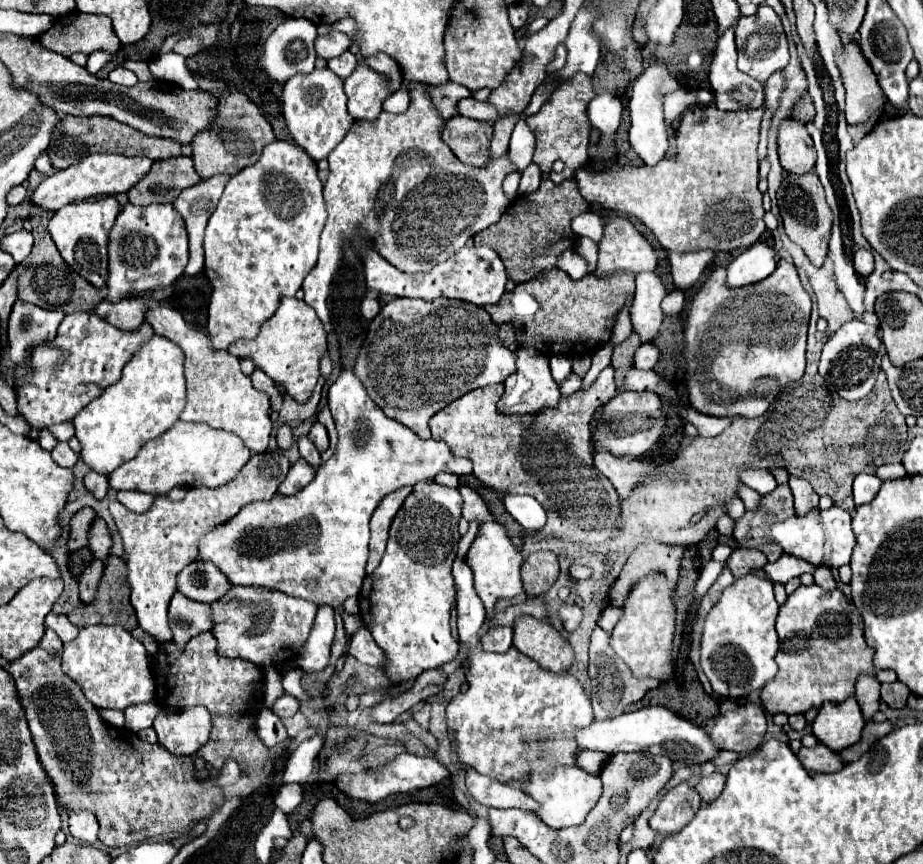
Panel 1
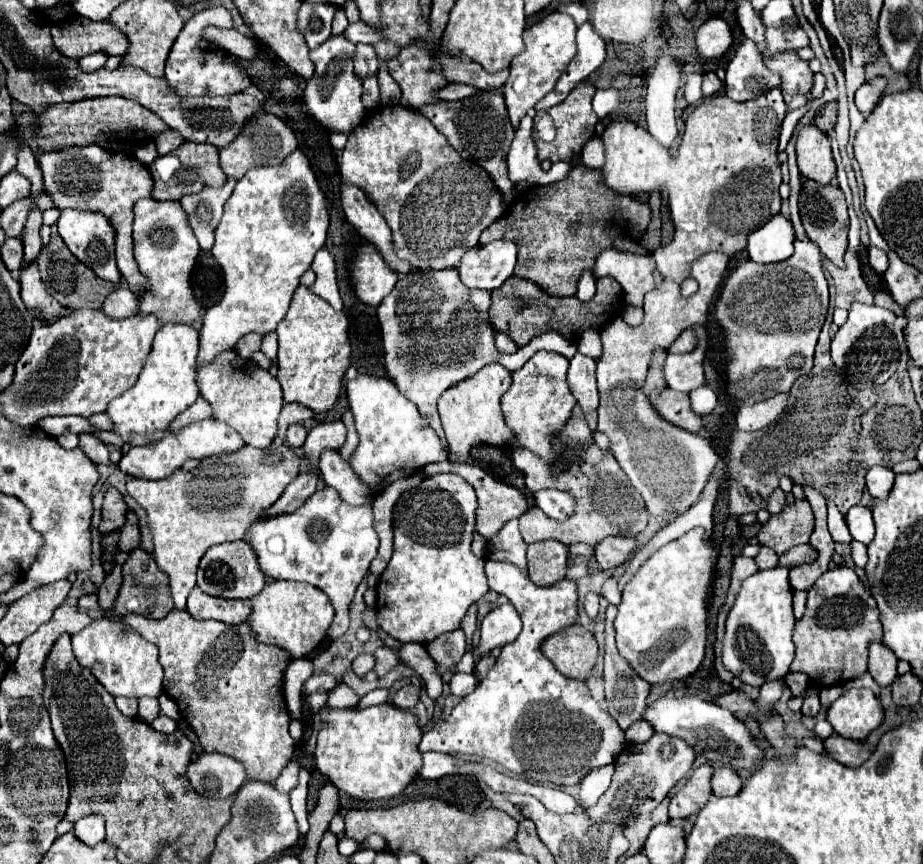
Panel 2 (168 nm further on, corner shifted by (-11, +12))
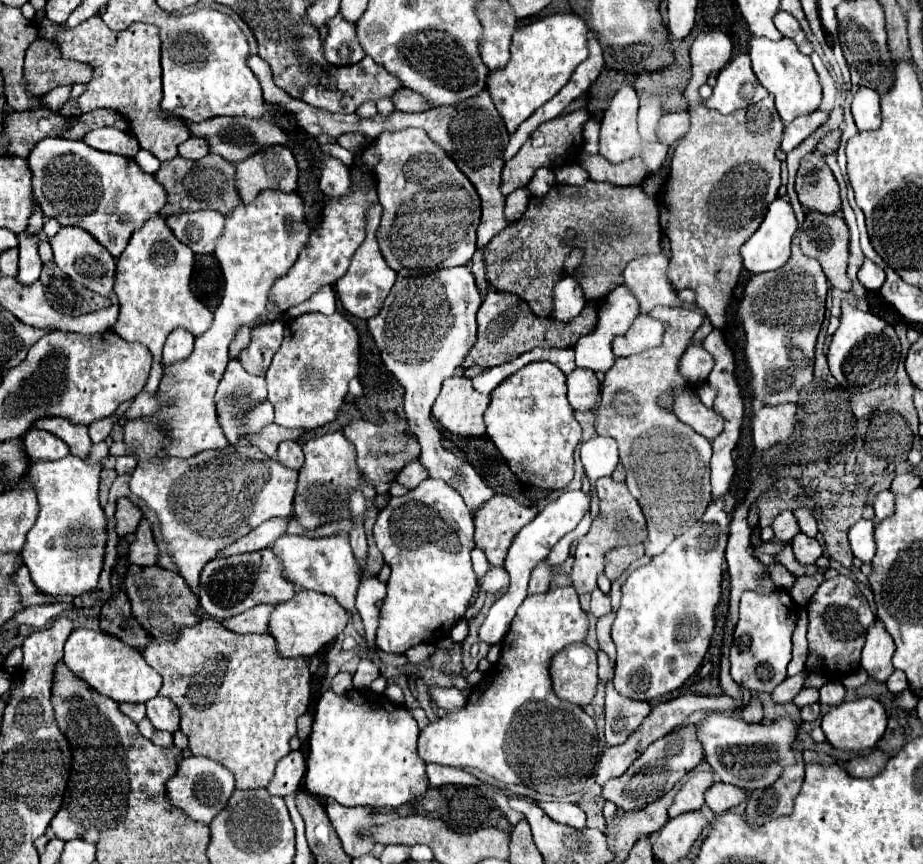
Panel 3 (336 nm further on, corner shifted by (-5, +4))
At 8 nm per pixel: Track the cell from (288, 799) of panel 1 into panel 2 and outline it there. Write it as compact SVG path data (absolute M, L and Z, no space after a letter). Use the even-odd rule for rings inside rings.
M288 762L286 764L286 768L282 770L282 774L278 776L278 780L276 780L276 788L280 790L280 792L290 792L296 784L298 784L298 770L300 770L300 764L298 762Z

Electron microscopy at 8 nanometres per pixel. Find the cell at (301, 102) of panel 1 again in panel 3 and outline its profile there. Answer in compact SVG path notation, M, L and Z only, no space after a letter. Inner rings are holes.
M340 14L328 24L324 56L332 66L350 66L366 56L356 40L356 26L346 22Z

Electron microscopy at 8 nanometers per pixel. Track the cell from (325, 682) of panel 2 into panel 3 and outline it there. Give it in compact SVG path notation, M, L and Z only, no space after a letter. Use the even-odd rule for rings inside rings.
M338 672L330 684L330 688L336 692L336 694L344 694L348 690L352 690L352 674L350 672Z

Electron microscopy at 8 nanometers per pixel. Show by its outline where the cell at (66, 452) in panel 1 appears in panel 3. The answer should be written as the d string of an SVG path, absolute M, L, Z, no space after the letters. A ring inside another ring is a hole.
M32 428L26 436L24 436L24 446L26 446L26 454L30 456L30 460L58 460L70 454L68 446L64 444L64 440L60 440L58 436L52 436L50 432Z

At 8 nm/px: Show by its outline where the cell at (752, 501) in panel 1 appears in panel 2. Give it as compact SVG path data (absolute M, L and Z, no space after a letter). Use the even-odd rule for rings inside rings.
M778 488L778 490L774 490L774 494L772 494L770 500L768 500L768 512L770 512L770 514L780 514L780 510L784 510L784 506L786 506L786 496L784 496L784 492Z

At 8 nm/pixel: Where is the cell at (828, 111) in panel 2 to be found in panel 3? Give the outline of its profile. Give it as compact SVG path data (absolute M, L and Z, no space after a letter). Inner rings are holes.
M832 130L832 132L828 132L828 134L818 142L816 150L826 156L826 154L836 152L836 150L838 150L838 144L840 144L840 130Z

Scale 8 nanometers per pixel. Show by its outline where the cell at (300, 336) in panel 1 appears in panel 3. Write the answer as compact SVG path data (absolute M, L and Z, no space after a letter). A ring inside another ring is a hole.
M302 314L286 324L284 340L266 372L268 400L274 406L274 422L284 428L312 430L332 422L348 394L348 382L358 374L358 332L342 314Z

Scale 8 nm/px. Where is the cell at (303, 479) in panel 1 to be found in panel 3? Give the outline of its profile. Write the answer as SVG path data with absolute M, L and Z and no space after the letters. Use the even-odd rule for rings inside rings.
M270 518L262 522L258 528L254 528L250 534L246 534L242 540L230 544L230 548L224 548L218 556L230 556L230 554L242 554L242 552L256 552L262 548L270 548L270 544L282 536L288 528L292 518Z

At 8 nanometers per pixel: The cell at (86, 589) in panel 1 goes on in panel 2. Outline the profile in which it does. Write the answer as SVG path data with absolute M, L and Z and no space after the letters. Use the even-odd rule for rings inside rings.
M120 564L114 566L112 574L104 580L104 584L100 586L98 590L98 598L100 598L100 606L104 610L110 610L114 608L114 602L116 602L116 596L120 592L120 586L122 586L122 572L120 572Z

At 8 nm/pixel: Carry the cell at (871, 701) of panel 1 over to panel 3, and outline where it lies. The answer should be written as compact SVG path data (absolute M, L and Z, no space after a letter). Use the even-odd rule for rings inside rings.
M876 620L876 624L868 628L860 664L870 678L874 678L876 682L886 682L888 676L894 672L894 666L890 662L892 654L894 654L894 642L890 640L888 632L884 632L882 622Z

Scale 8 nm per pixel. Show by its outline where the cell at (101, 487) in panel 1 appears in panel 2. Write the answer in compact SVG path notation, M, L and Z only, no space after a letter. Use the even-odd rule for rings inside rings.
M80 434L80 448L86 452L86 456L94 462L94 464L112 464L108 458L108 448L106 444L92 436L92 434Z

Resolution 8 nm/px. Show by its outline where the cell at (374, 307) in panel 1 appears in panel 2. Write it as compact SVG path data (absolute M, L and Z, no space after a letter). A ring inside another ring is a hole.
M364 240L350 264L350 280L356 296L362 302L378 306L392 292L398 274L392 272L380 252L376 252L376 248Z

